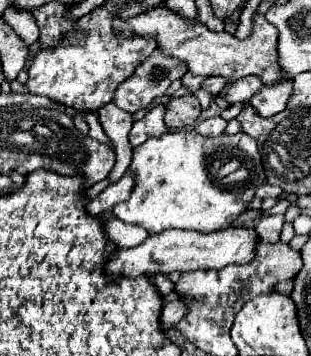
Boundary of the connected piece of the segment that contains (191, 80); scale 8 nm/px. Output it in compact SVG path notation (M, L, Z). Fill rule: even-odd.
M189 71L181 77L181 81L183 81L183 87L189 91L189 93L195 93L197 89L201 89L201 81L205 81L205 77L195 77L195 75L191 75Z

